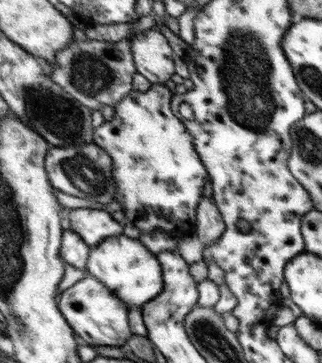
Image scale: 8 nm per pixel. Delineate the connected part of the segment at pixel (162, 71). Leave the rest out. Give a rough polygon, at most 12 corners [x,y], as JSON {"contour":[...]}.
{"contour":[[159,31],[132,35],[136,73],[150,85],[174,74],[172,50]]}

